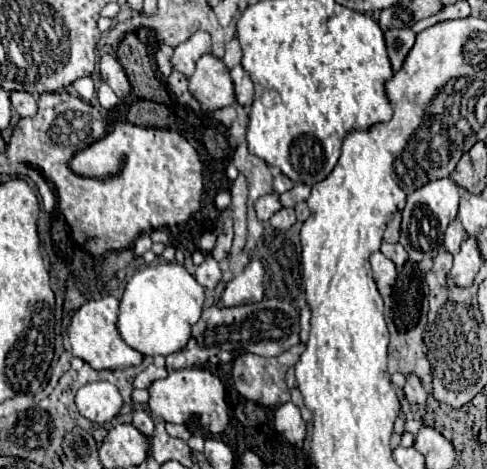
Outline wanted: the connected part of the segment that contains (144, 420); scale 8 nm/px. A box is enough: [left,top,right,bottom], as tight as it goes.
[133,410,153,436]

